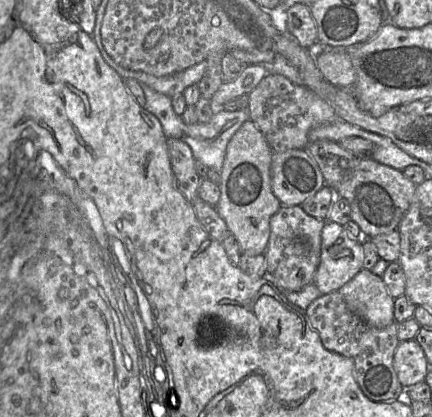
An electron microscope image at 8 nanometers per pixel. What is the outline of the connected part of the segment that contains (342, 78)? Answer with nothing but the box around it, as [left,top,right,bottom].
[314,51,356,88]

